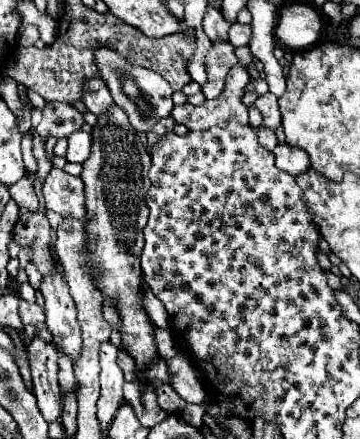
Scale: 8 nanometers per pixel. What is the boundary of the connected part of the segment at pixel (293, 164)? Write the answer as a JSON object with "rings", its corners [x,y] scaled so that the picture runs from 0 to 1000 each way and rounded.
{"rings":[[[769,328],[758,351],[769,360],[769,369],[764,369],[769,383],[781,383],[786,392],[803,392],[808,401],[831,401],[831,396],[853,392],[853,383],[858,383],[858,355],[836,337],[814,337],[814,333],[797,333],[797,328]]]}

